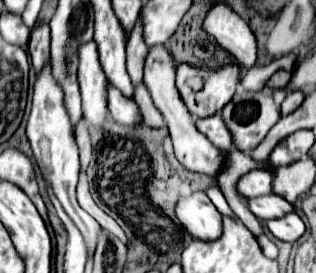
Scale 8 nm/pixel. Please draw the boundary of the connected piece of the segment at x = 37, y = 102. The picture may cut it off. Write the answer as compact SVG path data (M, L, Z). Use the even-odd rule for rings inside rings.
M50 59L46 61L46 65L36 75L34 95L32 95L32 111L30 111L30 117L28 117L26 135L30 139L30 145L32 145L36 163L40 165L42 175L48 181L52 181L54 193L60 199L64 211L72 217L76 227L82 231L82 235L86 239L86 245L88 245L88 251L94 253L94 237L98 237L100 225L84 209L80 209L80 205L76 201L76 183L78 183L78 171L80 171L78 145L76 145L74 135L72 135L70 115L64 107L64 91L62 91L62 85L58 83L58 79L52 75Z

